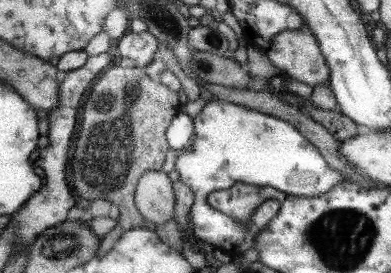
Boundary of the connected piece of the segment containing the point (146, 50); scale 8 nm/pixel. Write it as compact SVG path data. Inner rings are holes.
M129 31L118 42L118 52L124 58L130 58L136 67L146 67L154 60L158 50L158 39L150 31L133 33Z

